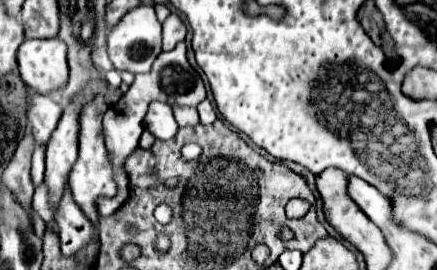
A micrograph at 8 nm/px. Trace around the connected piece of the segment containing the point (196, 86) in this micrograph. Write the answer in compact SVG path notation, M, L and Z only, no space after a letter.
M179 42L173 50L161 52L157 60L153 62L153 68L149 74L137 74L135 82L129 86L124 95L119 98L117 104L109 106L109 110L103 116L103 134L105 134L105 146L113 164L113 174L117 182L118 192L113 198L101 198L97 202L97 209L100 216L109 216L115 213L129 197L129 180L127 172L123 168L123 160L135 152L139 146L139 138L143 132L143 118L147 114L147 108L151 102L159 100L169 106L197 106L205 98L205 86L201 76L191 68L185 56L185 42Z

